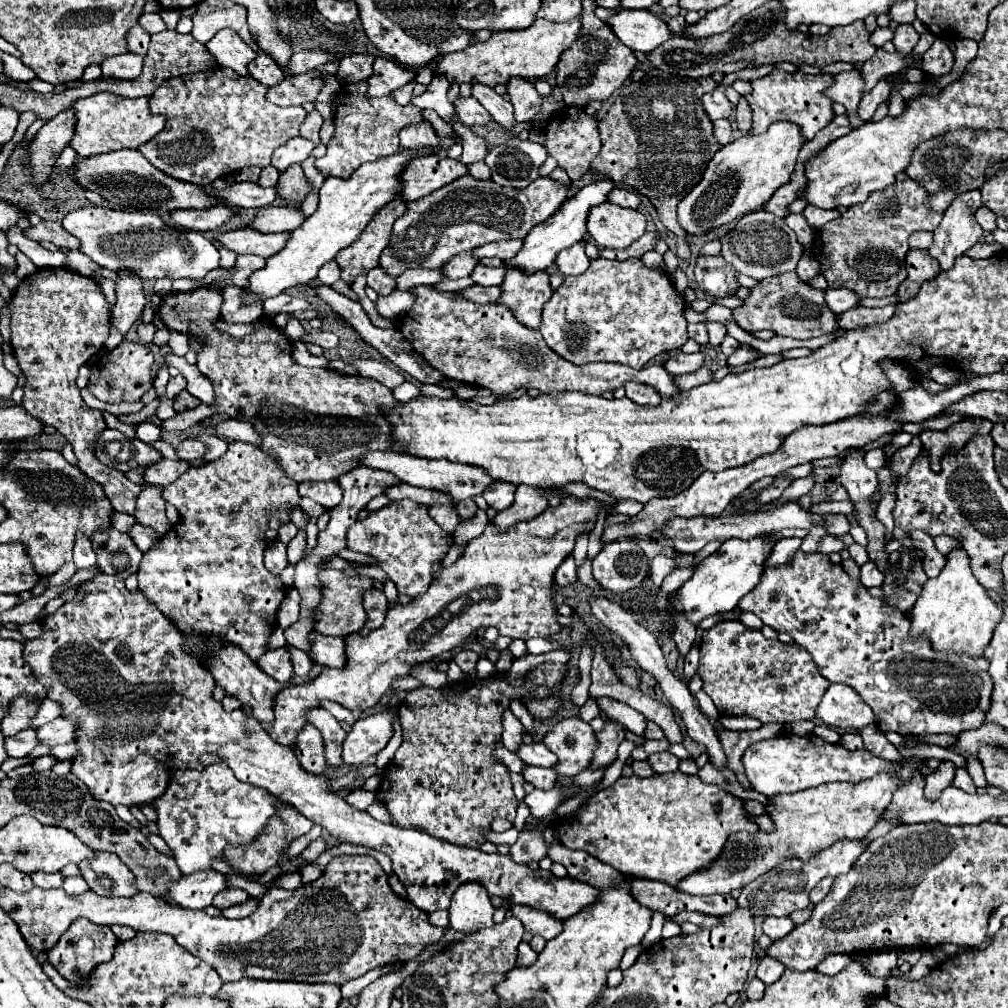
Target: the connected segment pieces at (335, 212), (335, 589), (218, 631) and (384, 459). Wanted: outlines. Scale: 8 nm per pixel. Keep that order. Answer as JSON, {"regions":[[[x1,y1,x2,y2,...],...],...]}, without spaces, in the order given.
{"regions":[[[400,150,392,154,390,158,378,158,376,162,364,162,348,180,340,178,326,178,326,182,320,188,320,204,318,210,292,232,290,242,280,254,274,254,266,260,266,266,250,276,250,284,246,286,248,296,244,302,252,302,256,298,266,300,272,296,278,296,286,288,292,288,296,284,308,284,316,278,322,264,334,260,334,256,350,246,364,226,376,216,380,208,384,208,388,202,392,202,392,194,396,194,396,178,400,176,400,170,408,166,416,156,424,156,422,150]],[[326,568,320,574,322,590,324,590,324,600,320,604,320,614,316,616,318,620,318,632,320,634,330,634,330,636,346,636,354,634,362,628,366,622,366,610,364,610,364,590,374,590,374,580,372,578,350,578,342,570]],[[230,442,222,458,204,466,190,466,184,476,162,490,164,500,176,504,182,520,144,554,138,568,138,586,140,592,180,630,184,638,182,650,188,656,204,664,208,654,212,654,202,640,204,636,216,636,226,644,238,646,254,662,266,652,268,640,278,628,276,614,284,600,286,586,280,576,266,570,262,554,268,546,266,536,276,536,278,528,290,520,288,510,298,506,300,494,296,486,298,484,280,470,276,458,264,454,250,442]],[[368,452,360,460,368,468,380,468,386,472,396,474,402,482,418,488,434,488,434,490,444,490,452,498,472,498,476,494,482,494,488,482,496,482,492,476,488,476,486,470,480,470,478,466,464,466,448,460,428,460,428,458,412,458,408,454,394,454,394,452]]]}

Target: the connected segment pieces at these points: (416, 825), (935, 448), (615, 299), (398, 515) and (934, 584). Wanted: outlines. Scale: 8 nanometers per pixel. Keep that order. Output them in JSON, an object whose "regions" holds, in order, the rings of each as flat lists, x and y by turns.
{"regions":[[[542,664,542,666,534,668,534,670,528,674,526,684,524,684,522,688,512,688,512,686,504,680,504,676,494,676,494,678,488,678,488,684,482,686,482,688,474,686,472,682,470,682,470,686,464,684,464,682,460,682,460,684,450,684,450,686,444,686,444,688,438,688,438,690,428,688,428,686,420,686,420,688,416,688,416,690,410,690,410,692,404,696,404,702,402,702,400,708,398,708,398,712,400,712,400,724,402,724,402,738,404,738,404,740,402,740,402,746,396,750,396,754,394,754,390,766,384,770,384,774,382,774,382,784,380,784,378,794,376,794,376,798,382,800,382,804,388,808,390,824,396,824,396,826,400,826,400,828,422,830,422,832,426,832,426,834,430,834,430,836,436,836,438,840,446,840,446,842,452,842,452,844,458,844,458,846,480,848,480,844,486,842,486,830,490,828,490,822,492,822,494,818,512,818,512,820,514,820,514,818,516,818,518,800,516,800,516,796,514,796,514,792,512,792,508,768,492,758,492,748,494,748,494,744,500,740,500,734,502,734,502,712,508,708,510,698,522,698,522,696,528,694,528,690,534,688,534,686,550,686,550,688,556,690,556,686,560,686,560,682,562,682,562,678,564,678,564,668,566,668,564,664]],[[964,418,942,432,926,430,920,434,920,440,922,440,922,446,930,450,932,468,940,470,940,458,946,452,960,450,970,440,970,436,986,434,990,430,992,430,992,422,988,422,984,418]],[[628,258,624,262,618,260,592,260,590,268,580,274,580,276,566,276,564,284,554,290,552,298,544,304,542,312,542,324,540,332,546,340,546,344,566,358,568,362,574,362,578,366,586,362,620,362,630,368,642,368,648,360,654,356,682,348,684,342,688,340,686,334,686,318,684,318,684,308,682,304,684,298,676,292,672,286,672,280,666,272,646,268,640,258]],[[400,500,390,502,388,506,372,512,366,520,358,520,348,530,348,548,354,552,370,554,378,560,380,568,388,574,388,578,396,584,398,594,420,596,428,590,432,582,432,564,442,562,448,552,446,542,448,532,444,532,426,512,426,506]],[[958,548,948,554,944,570,924,584,916,606,910,612,910,636,926,636,932,650,940,654,968,654,980,658,992,638,994,626,1002,620,1002,608,988,598,986,588,974,578,968,566,968,554]]]}

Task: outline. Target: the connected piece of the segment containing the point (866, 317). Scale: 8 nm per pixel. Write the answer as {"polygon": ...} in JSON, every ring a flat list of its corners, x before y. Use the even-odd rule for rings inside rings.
{"polygon":[[888,304,884,308,850,308,838,316,838,326,844,330,854,330,860,326,882,324,890,320,894,312,896,312,894,304]]}

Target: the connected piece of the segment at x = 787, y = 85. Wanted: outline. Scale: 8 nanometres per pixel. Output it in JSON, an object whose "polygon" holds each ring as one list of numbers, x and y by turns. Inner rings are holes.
{"polygon":[[774,70,772,74,752,80,752,94,746,98,750,108,752,108,752,128,748,134,762,134,772,122,776,120,790,120,796,122,806,134,808,140,814,138,818,130,822,130,834,116,832,112,832,100,828,100,822,90,826,90,832,84,834,76,830,74,806,74,806,72,796,72,796,74,786,74,780,70]]}

